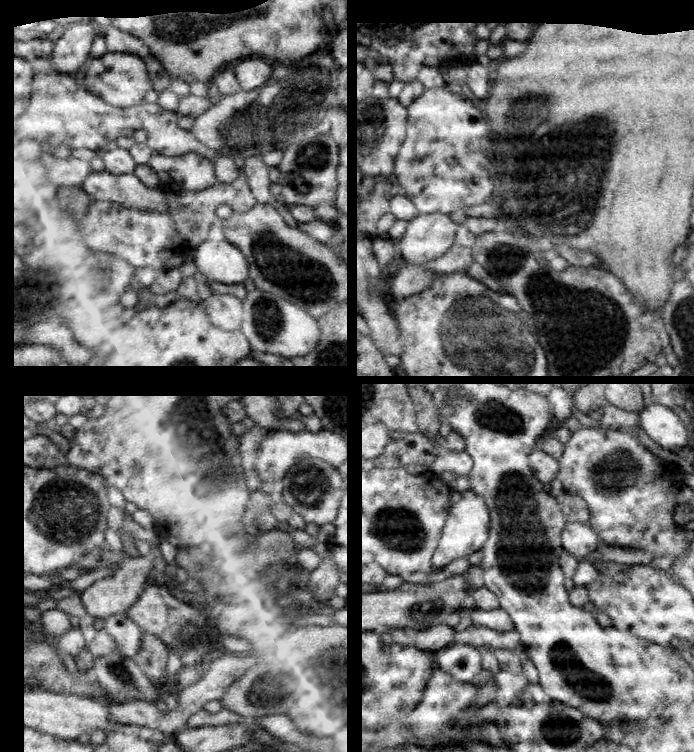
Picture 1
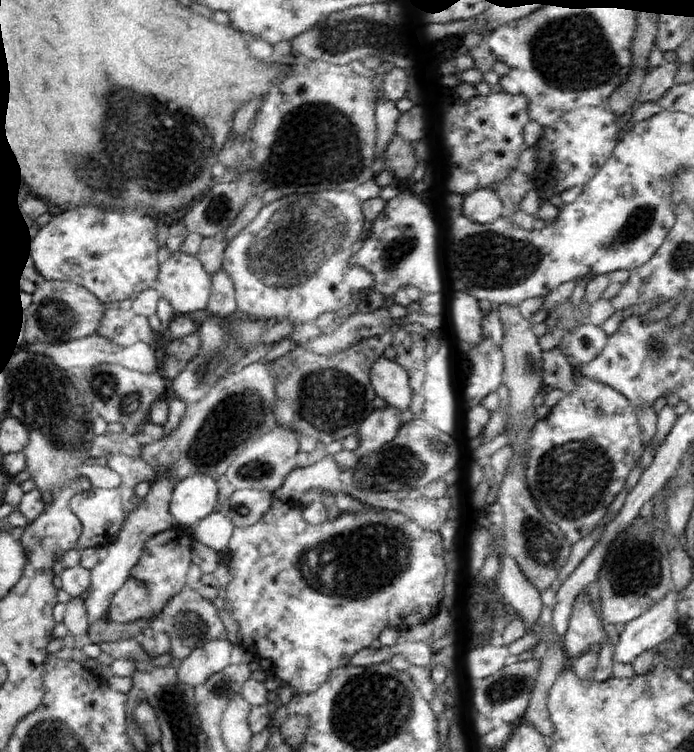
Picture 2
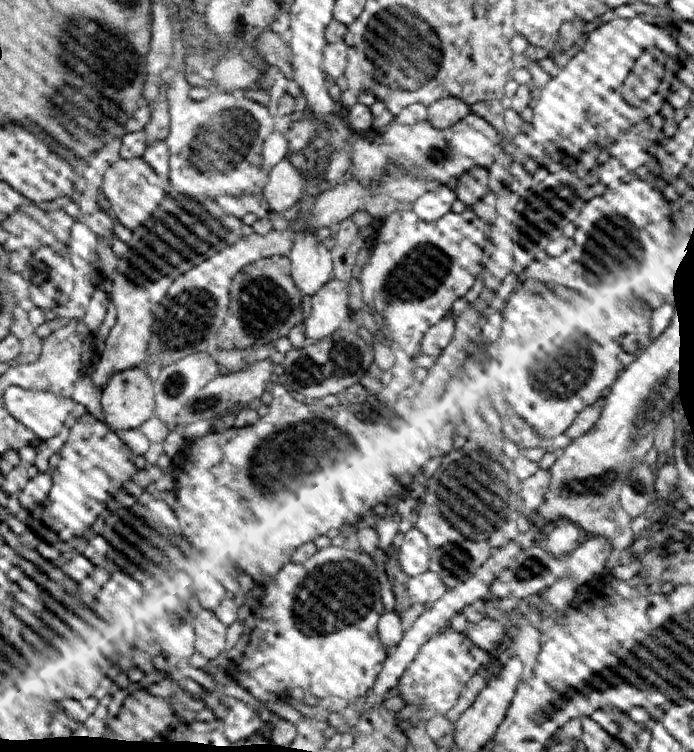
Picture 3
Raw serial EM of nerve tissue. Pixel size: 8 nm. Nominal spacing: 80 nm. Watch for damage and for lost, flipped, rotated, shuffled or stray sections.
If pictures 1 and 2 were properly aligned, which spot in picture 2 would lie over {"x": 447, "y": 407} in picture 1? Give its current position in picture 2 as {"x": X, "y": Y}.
{"x": 368, "y": 302}

